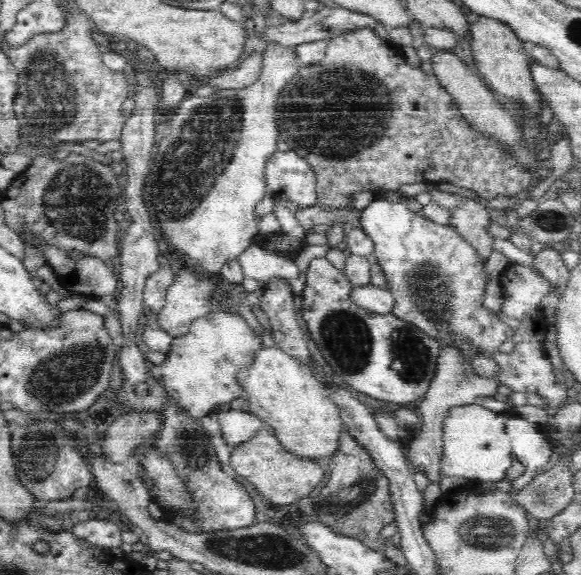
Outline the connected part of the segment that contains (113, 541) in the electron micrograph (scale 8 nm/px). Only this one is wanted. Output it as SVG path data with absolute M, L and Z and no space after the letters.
M91 516L87 521L76 524L71 533L78 539L87 541L90 545L102 550L108 548L118 553L122 545L121 529L103 516Z

